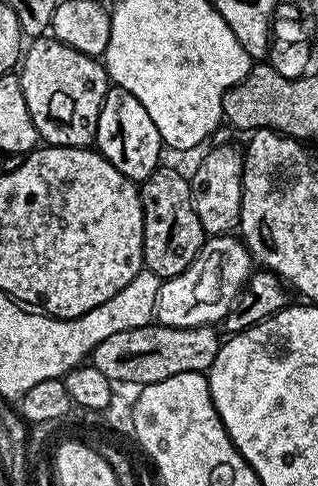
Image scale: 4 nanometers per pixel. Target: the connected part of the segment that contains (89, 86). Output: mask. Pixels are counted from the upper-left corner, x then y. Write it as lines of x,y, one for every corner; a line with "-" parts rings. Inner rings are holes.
36,38
23,49
18,75
22,94
26,94
26,106
30,106
30,118
34,118
34,126
45,145
86,148
95,141
98,114
102,110
104,95
110,87
108,74
97,57
82,54
55,38

